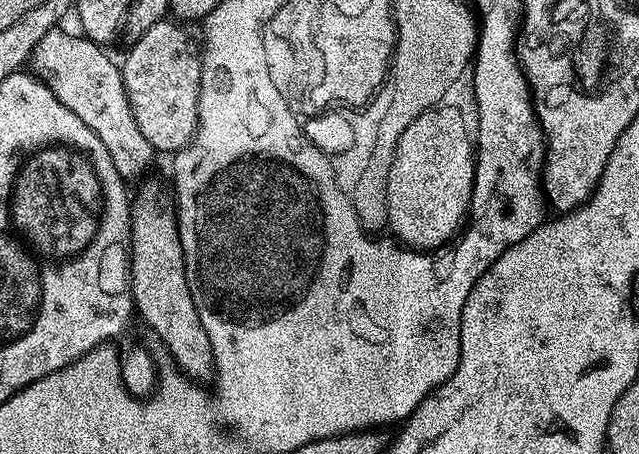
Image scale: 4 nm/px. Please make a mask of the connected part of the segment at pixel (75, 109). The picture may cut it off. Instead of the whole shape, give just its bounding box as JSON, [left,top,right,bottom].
[29,28,157,180]

